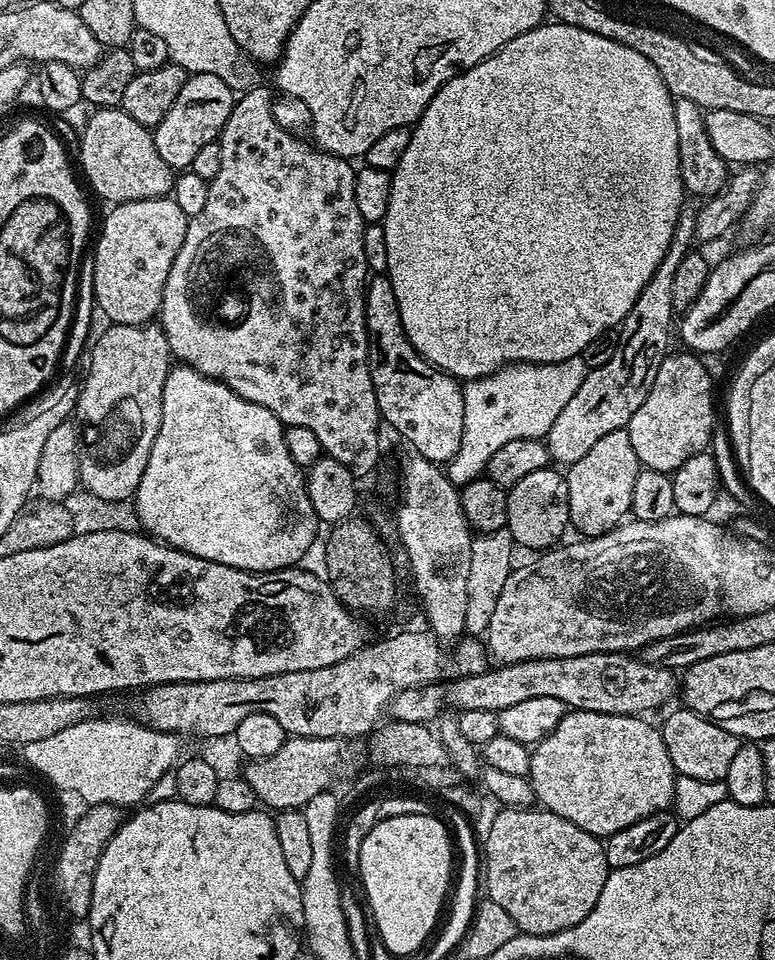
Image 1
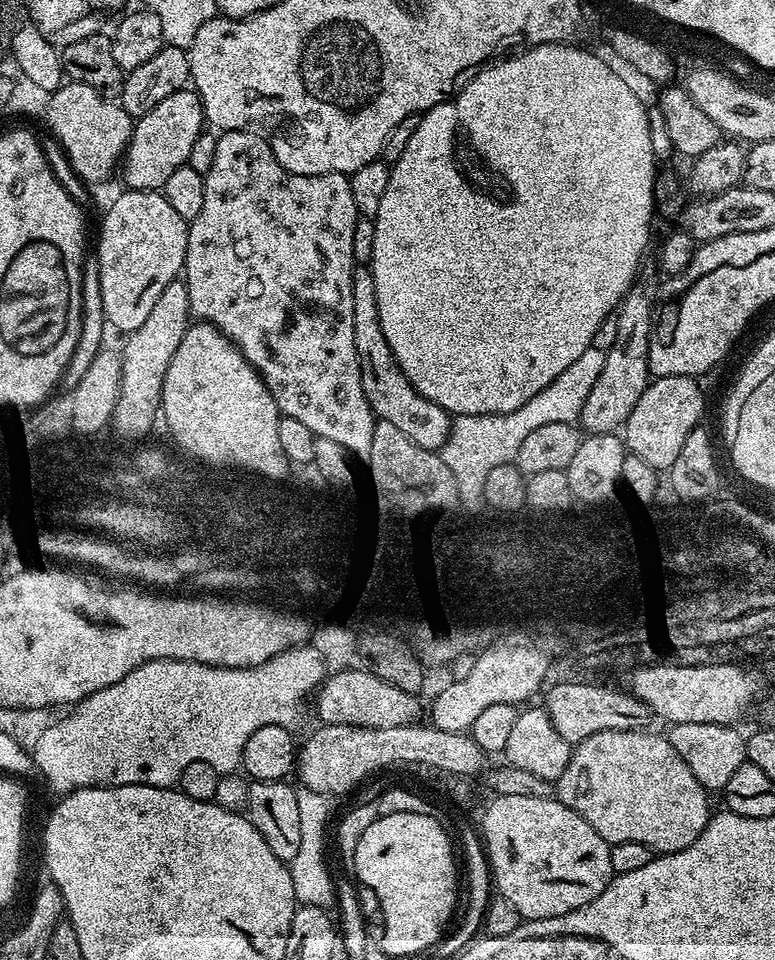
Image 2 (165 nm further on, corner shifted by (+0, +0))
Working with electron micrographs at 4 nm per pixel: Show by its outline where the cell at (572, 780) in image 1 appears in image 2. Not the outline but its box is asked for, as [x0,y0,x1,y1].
[554,728,710,854]

